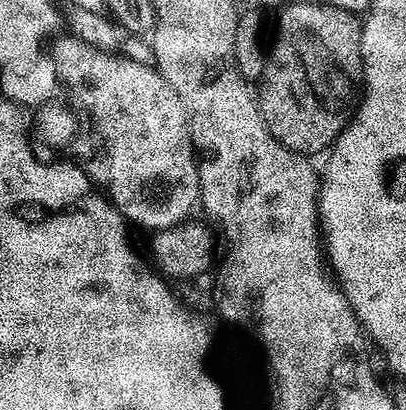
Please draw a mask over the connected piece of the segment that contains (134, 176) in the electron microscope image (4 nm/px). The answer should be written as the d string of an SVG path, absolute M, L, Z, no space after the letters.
M74 34L66 35L55 44L54 75L60 85L67 87L67 96L79 96L91 108L91 116L95 116L95 124L103 132L103 152L95 156L95 164L85 164L87 175L132 225L162 230L184 223L199 204L199 165L181 98L150 63L142 64L114 51L99 49Z

